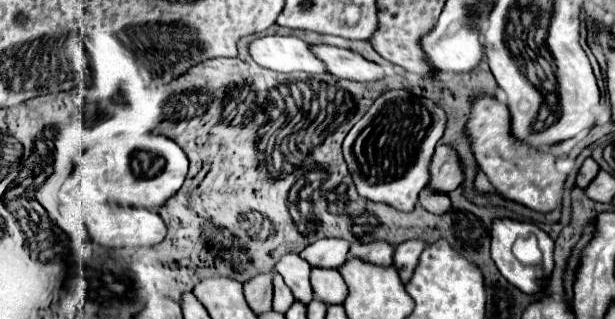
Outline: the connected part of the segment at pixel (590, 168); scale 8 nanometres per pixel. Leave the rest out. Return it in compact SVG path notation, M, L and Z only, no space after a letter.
M586 158L584 164L582 164L582 168L578 170L576 184L578 184L580 188L586 188L586 184L590 184L590 180L596 176L596 172L598 172L598 164L596 164L592 158Z

